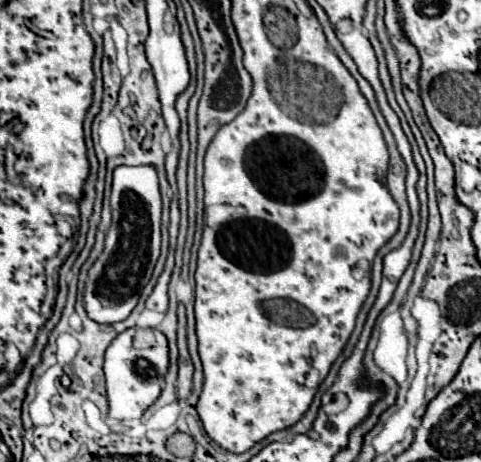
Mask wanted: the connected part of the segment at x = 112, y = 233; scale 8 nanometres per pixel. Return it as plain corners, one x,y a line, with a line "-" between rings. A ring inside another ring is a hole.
117,167
111,191
113,223
105,237
105,249
89,271
85,285
85,309
97,323
123,321
139,301
139,295
151,279
161,247
161,195
153,167

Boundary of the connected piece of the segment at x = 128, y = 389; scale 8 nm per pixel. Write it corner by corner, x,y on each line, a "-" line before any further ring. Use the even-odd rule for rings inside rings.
131,327
123,333
119,333
113,343
107,347
105,353
105,379
107,379
107,395
109,395
109,417
113,419
141,419
145,409
159,397
161,383
165,383
165,375
169,369
169,349
167,349
167,337
163,333
155,333
157,343
149,349
137,349
133,345
137,327
-
113,365
113,369
107,369

